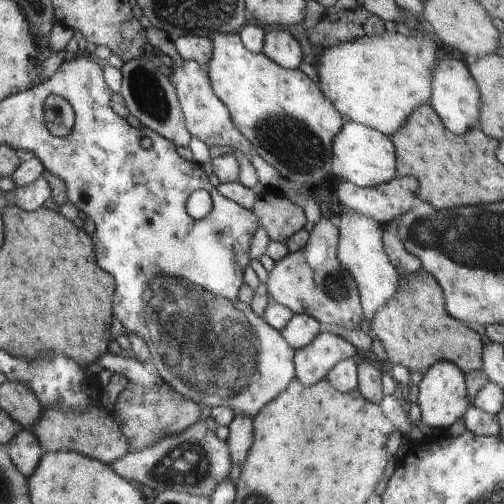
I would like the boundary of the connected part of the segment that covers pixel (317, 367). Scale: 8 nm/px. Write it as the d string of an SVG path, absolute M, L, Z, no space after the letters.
M326 331L318 333L310 344L292 351L295 377L304 386L312 386L326 379L329 370L332 370L338 361L359 356L353 344Z

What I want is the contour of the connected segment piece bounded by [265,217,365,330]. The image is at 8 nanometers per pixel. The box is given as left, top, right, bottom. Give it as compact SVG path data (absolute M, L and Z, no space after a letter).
M321 218L309 227L309 241L304 248L288 253L275 262L266 282L271 300L283 304L293 314L309 314L320 324L338 324L347 329L357 329L365 319L359 290L353 276L340 264L337 246L340 240L337 222Z

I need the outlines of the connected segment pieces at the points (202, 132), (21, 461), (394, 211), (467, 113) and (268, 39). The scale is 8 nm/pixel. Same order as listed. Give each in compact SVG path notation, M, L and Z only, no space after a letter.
M184 61L181 67L172 66L172 76L168 77L175 86L179 103L183 108L185 125L191 136L196 136L211 146L231 146L244 153L254 153L251 142L233 125L226 105L214 94L209 74L201 69L201 64Z
M25 428L6 446L12 462L29 480L44 454L37 436L30 428Z
M395 177L391 182L376 187L359 187L340 181L336 187L336 202L343 208L372 218L385 227L412 209L412 198L418 190L416 178Z
M443 54L437 60L433 71L429 106L440 116L443 126L454 134L462 134L468 128L476 126L480 117L479 89L463 61L458 61L449 54Z
M274 28L265 33L263 53L287 69L298 69L302 62L302 48L300 43L286 28Z

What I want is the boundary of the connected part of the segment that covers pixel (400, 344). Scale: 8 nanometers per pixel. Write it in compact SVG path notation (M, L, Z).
M424 270L400 276L395 294L376 311L370 322L371 335L380 339L392 366L401 364L410 372L422 374L435 362L446 360L453 362L464 374L483 368L480 330L448 316L442 288L430 274L424 274Z

